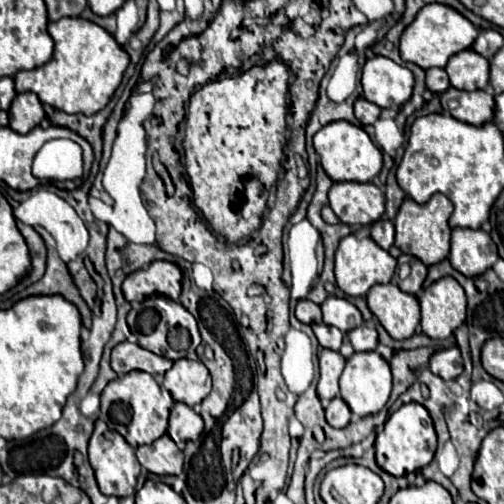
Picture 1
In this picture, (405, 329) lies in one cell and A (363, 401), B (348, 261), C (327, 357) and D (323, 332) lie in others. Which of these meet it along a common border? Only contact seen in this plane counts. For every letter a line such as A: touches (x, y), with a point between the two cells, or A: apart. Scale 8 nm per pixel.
A: apart
B: touches (376, 284)
C: apart
D: apart

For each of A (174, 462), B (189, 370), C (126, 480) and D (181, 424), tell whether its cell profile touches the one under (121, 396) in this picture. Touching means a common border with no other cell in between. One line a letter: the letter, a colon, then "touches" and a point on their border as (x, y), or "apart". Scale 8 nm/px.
A: touches (153, 440)
B: touches (167, 390)
C: touches (113, 430)
D: touches (168, 417)

